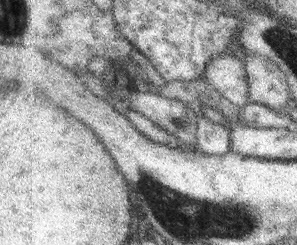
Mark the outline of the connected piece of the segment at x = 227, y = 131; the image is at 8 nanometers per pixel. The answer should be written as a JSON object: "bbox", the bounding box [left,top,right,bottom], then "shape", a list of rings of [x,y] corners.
{"bbox":[199,115,233,155],"shape":[[[199,115],[199,144],[210,155],[224,155],[233,148],[231,129]]]}

